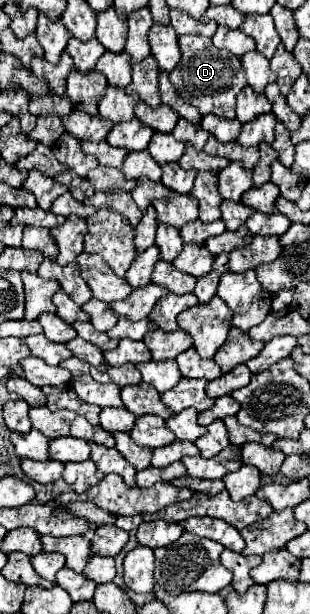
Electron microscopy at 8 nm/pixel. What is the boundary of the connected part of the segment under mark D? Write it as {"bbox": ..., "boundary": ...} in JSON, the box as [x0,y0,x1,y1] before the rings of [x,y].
{"bbox":[170,34,248,120],"boundary":[[[186,34],[186,36],[180,36],[178,40],[180,40],[180,50],[182,50],[182,60],[170,72],[170,80],[174,88],[178,90],[178,96],[184,102],[196,106],[202,114],[214,112],[216,116],[232,120],[234,108],[236,108],[236,96],[248,84],[240,58],[228,50],[218,50],[212,44],[212,40],[204,36]]]}

